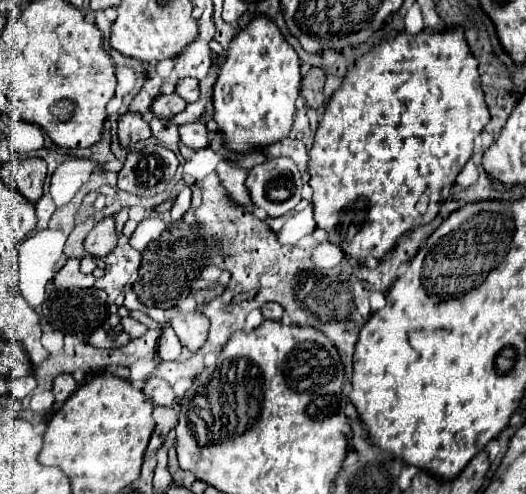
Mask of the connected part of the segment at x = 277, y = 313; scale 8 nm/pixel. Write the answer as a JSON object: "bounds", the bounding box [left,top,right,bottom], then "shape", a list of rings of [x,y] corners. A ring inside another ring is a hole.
{"bounds":[262,303,284,321],"shape":[[[264,303],[264,305],[262,305],[262,317],[264,317],[264,319],[280,321],[282,313],[284,313],[284,309],[282,309],[282,305],[278,305],[278,303]]]}

